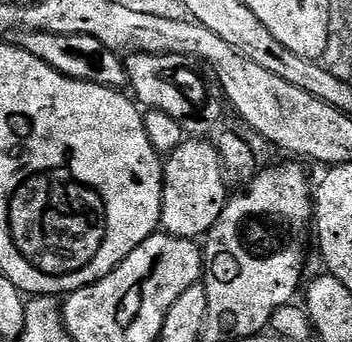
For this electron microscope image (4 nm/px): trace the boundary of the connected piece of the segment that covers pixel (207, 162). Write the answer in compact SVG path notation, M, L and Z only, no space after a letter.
M202 137L190 138L182 142L165 160L160 227L167 235L198 241L209 235L225 209L228 184L217 146L213 142L205 143Z

